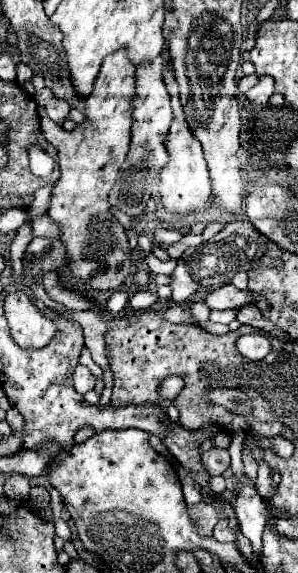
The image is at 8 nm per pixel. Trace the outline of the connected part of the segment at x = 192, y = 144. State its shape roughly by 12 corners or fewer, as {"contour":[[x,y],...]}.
{"contour":[[163,49],[173,123],[165,137],[161,201],[187,215],[209,205],[201,143],[189,131],[179,87]]}

